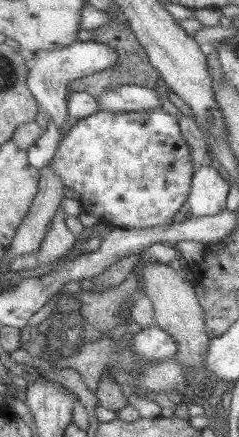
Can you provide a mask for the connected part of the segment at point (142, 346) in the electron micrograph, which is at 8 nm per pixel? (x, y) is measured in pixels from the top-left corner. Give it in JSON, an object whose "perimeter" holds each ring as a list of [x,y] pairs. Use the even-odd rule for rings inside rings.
{"perimeter":[[[153,325],[150,328],[142,329],[132,335],[131,352],[135,352],[141,360],[161,360],[173,358],[177,351],[175,340],[159,329],[159,326]]]}

